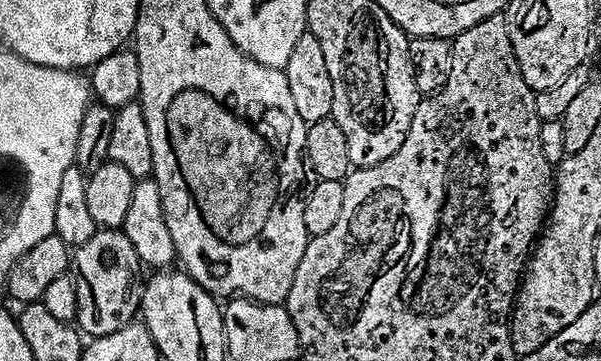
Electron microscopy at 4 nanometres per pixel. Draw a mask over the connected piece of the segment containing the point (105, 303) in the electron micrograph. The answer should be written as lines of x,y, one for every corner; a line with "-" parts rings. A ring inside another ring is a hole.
98,228
87,244
72,251
71,266
74,271
77,269
75,322
82,335
90,339
102,338
134,321
139,310
139,302
135,297
139,263
135,248
131,248
131,242
124,232
117,228

